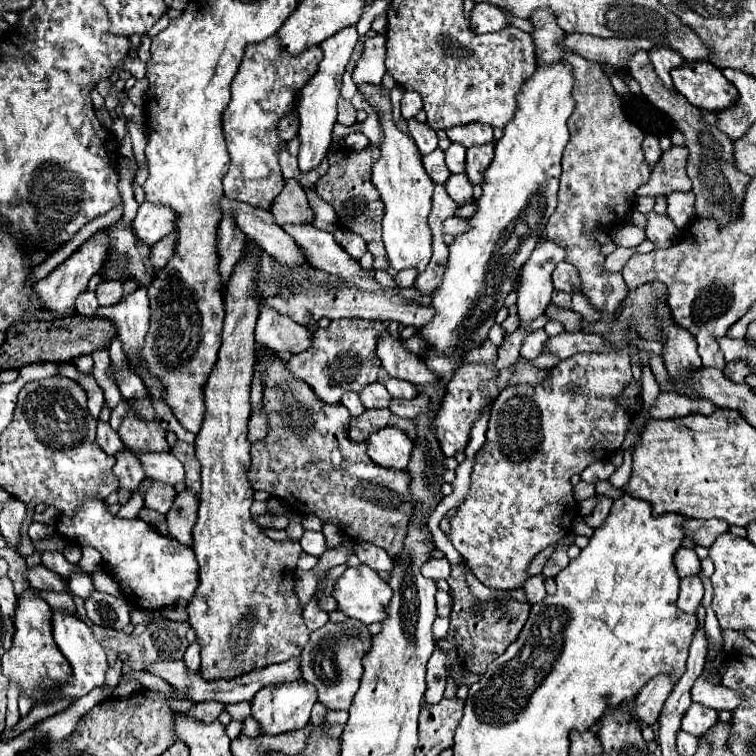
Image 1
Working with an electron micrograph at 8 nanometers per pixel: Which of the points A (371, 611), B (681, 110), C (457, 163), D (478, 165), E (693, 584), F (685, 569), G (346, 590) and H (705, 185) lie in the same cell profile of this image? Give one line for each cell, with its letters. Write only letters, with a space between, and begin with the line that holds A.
A G
B H
C
D
E
F

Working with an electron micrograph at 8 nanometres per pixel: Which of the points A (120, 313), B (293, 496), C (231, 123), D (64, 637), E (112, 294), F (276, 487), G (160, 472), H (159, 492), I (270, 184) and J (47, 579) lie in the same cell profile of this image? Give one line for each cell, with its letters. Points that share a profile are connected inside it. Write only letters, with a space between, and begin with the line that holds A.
A
B F
C I
D
E
G
H
J

